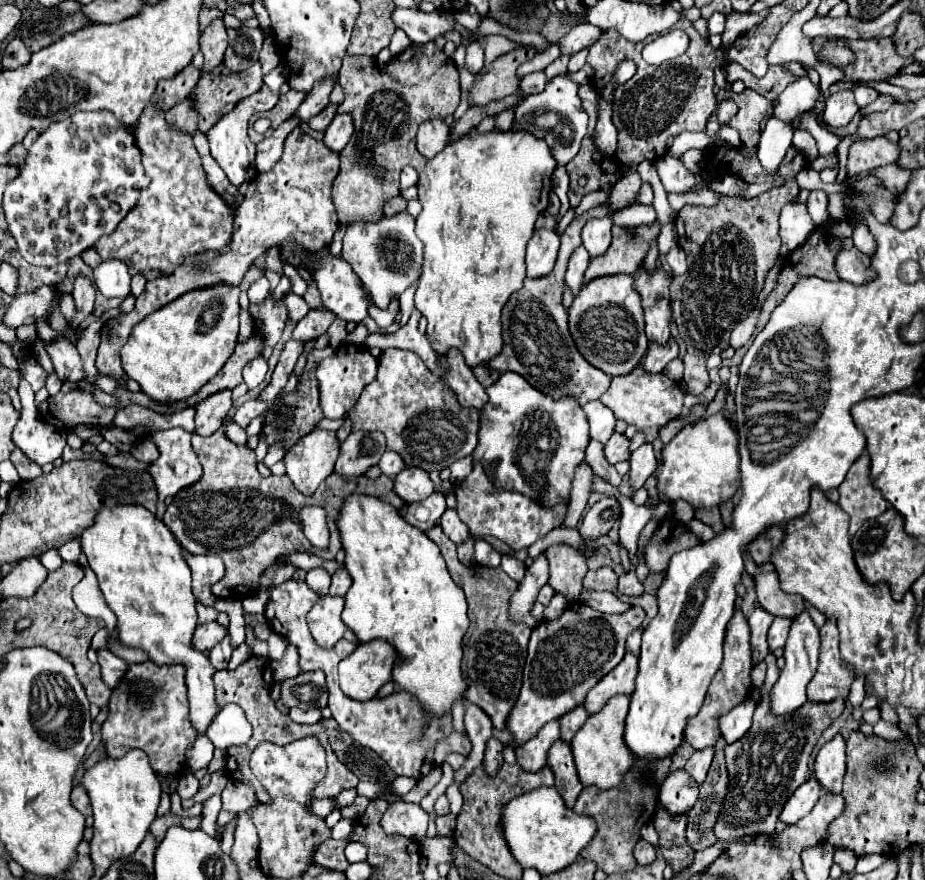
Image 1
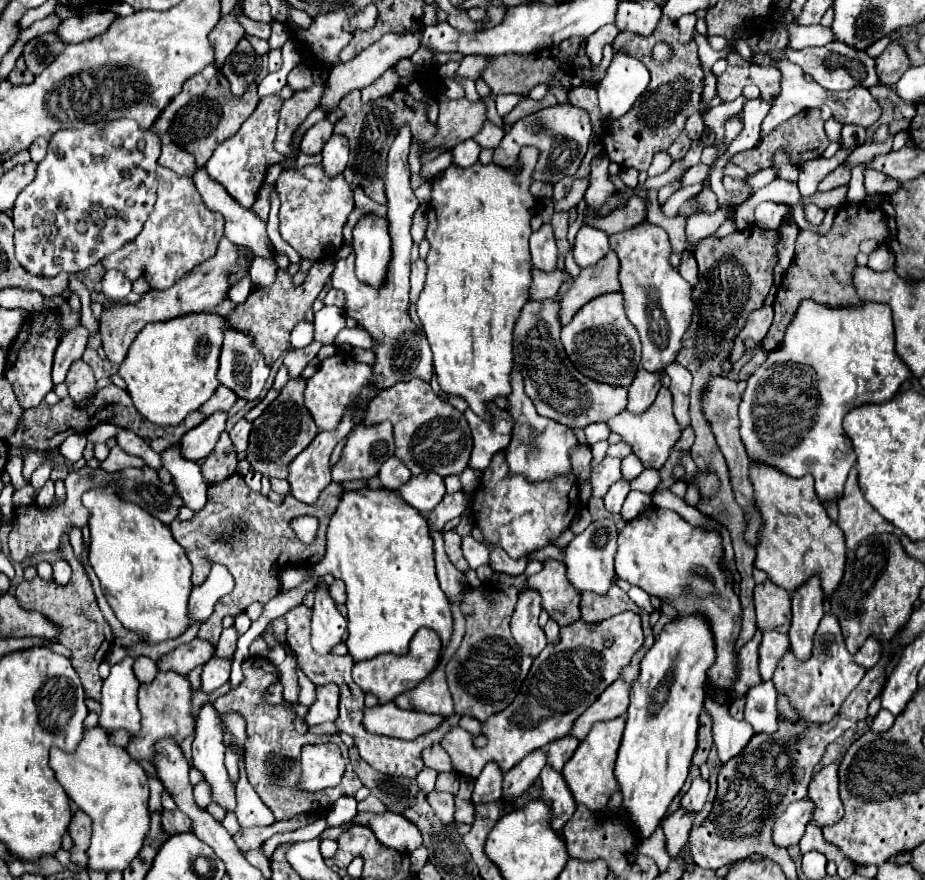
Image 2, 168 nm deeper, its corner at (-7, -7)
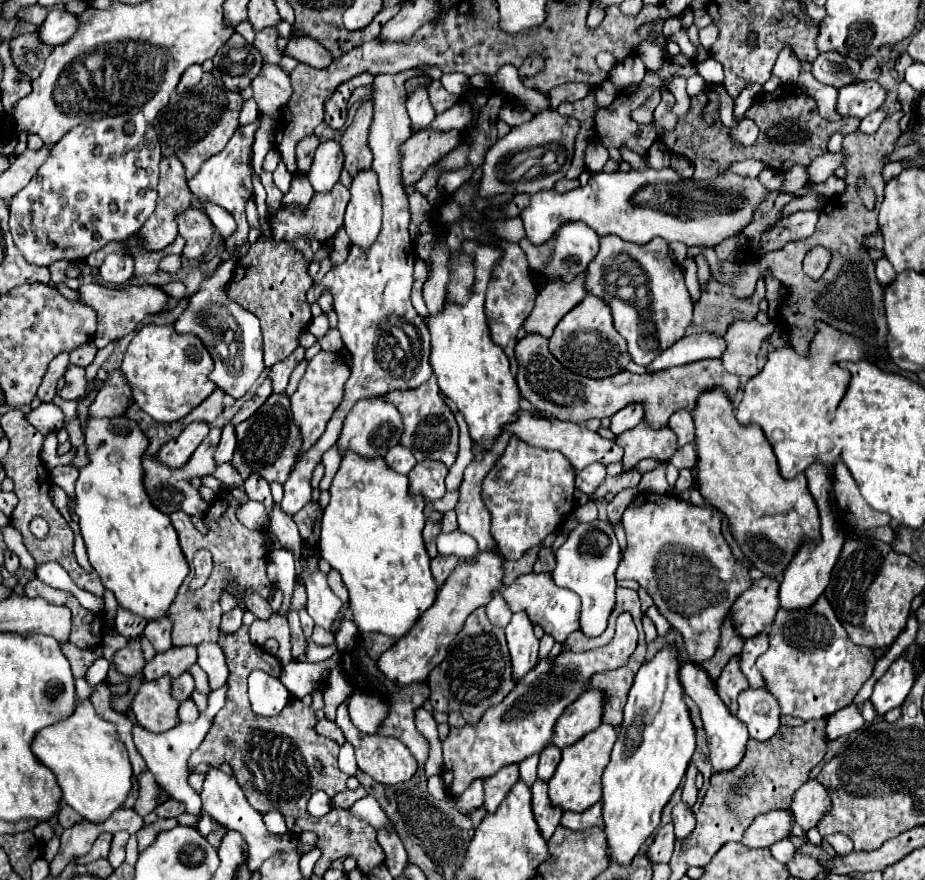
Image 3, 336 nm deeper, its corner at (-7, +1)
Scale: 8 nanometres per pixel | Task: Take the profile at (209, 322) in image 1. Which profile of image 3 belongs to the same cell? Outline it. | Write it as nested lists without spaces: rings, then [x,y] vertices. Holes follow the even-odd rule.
[[[150,324],[132,338],[120,370],[132,388],[134,402],[156,422],[170,424],[184,418],[216,390],[208,380],[212,368],[214,362],[210,354],[194,334],[178,334],[170,324]]]

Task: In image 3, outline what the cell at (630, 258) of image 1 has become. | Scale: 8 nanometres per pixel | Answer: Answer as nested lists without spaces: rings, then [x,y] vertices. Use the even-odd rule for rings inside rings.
[[[584,274],[576,276],[572,284],[558,280],[554,284],[542,286],[536,296],[536,306],[524,322],[524,330],[538,332],[544,338],[550,338],[560,318],[566,316],[576,304],[580,304],[584,296],[586,296]]]

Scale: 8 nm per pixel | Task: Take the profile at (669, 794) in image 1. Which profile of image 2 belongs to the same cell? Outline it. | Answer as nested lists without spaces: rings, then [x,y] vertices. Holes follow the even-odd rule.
[[[678,808],[676,812],[668,814],[662,820],[664,836],[666,836],[666,848],[670,856],[676,856],[680,848],[688,842],[688,832],[692,830],[696,812],[684,812],[684,808]]]

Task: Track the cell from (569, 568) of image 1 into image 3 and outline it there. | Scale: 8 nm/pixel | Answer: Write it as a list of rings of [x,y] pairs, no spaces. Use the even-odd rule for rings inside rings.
[[[524,574],[516,578],[514,584],[500,590],[502,598],[506,600],[508,608],[516,612],[526,612],[530,622],[540,626],[546,634],[550,634],[556,642],[564,642],[572,632],[578,630],[578,614],[580,614],[580,598],[574,596],[574,592],[568,592],[566,588],[558,588],[550,574]]]

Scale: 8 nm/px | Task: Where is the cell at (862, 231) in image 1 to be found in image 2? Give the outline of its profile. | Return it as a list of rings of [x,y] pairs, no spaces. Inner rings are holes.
[[[880,244],[874,252],[868,254],[868,266],[878,272],[894,268],[894,256],[892,256],[892,252],[888,252],[886,244]]]

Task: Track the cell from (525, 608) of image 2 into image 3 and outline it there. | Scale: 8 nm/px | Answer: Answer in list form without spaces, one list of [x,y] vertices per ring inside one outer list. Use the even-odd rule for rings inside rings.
[[[524,612],[512,616],[510,624],[506,626],[506,640],[512,656],[512,676],[516,676],[518,684],[520,676],[524,676],[524,672],[530,672],[538,664],[538,638],[534,636],[534,628]]]

